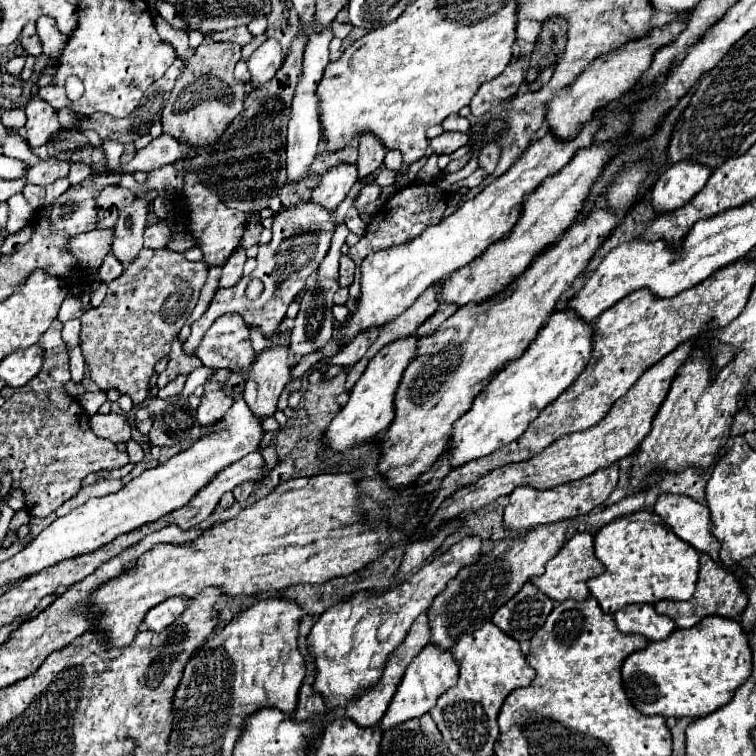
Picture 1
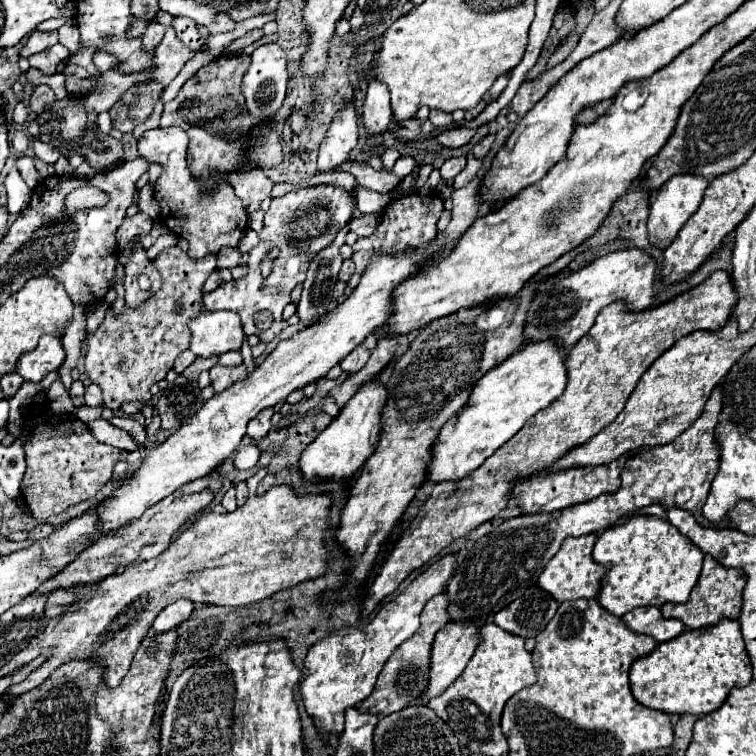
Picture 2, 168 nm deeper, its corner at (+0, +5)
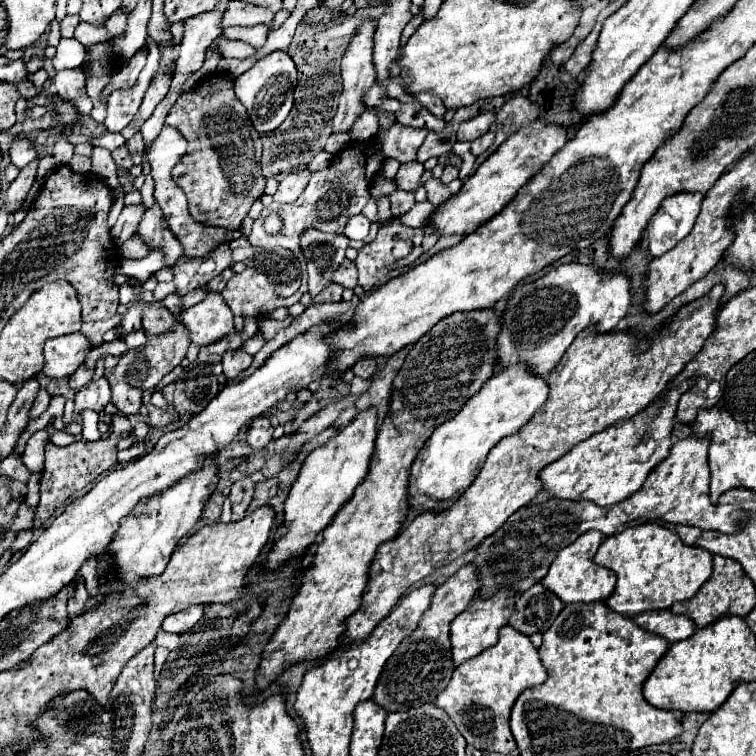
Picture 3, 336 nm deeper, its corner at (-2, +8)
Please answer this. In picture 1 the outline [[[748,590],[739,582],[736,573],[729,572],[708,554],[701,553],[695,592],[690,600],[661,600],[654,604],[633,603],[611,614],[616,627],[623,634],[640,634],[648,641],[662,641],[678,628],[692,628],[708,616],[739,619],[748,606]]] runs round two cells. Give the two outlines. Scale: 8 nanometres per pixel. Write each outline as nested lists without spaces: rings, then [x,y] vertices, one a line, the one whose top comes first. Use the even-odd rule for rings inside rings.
[[[701,553],[699,559],[699,574],[695,592],[690,600],[661,600],[653,604],[657,614],[672,619],[678,628],[692,628],[708,616],[722,616],[723,618],[739,619],[739,615],[748,606],[748,590],[739,582],[736,573],[729,572],[715,562],[708,554]]]
[[[633,603],[611,614],[623,634],[640,634],[648,641],[662,641],[677,627],[672,619],[657,614],[653,604]]]

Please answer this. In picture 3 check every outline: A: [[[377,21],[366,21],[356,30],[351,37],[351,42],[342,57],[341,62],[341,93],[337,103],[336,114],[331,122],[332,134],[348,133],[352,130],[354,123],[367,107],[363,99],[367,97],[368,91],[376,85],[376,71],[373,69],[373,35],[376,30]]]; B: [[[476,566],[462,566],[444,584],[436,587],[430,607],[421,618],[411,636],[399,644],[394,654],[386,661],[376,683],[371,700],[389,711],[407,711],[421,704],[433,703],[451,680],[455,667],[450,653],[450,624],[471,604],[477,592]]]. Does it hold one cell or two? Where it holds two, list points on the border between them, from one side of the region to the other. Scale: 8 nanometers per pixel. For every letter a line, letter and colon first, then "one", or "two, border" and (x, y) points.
A: one
B: one

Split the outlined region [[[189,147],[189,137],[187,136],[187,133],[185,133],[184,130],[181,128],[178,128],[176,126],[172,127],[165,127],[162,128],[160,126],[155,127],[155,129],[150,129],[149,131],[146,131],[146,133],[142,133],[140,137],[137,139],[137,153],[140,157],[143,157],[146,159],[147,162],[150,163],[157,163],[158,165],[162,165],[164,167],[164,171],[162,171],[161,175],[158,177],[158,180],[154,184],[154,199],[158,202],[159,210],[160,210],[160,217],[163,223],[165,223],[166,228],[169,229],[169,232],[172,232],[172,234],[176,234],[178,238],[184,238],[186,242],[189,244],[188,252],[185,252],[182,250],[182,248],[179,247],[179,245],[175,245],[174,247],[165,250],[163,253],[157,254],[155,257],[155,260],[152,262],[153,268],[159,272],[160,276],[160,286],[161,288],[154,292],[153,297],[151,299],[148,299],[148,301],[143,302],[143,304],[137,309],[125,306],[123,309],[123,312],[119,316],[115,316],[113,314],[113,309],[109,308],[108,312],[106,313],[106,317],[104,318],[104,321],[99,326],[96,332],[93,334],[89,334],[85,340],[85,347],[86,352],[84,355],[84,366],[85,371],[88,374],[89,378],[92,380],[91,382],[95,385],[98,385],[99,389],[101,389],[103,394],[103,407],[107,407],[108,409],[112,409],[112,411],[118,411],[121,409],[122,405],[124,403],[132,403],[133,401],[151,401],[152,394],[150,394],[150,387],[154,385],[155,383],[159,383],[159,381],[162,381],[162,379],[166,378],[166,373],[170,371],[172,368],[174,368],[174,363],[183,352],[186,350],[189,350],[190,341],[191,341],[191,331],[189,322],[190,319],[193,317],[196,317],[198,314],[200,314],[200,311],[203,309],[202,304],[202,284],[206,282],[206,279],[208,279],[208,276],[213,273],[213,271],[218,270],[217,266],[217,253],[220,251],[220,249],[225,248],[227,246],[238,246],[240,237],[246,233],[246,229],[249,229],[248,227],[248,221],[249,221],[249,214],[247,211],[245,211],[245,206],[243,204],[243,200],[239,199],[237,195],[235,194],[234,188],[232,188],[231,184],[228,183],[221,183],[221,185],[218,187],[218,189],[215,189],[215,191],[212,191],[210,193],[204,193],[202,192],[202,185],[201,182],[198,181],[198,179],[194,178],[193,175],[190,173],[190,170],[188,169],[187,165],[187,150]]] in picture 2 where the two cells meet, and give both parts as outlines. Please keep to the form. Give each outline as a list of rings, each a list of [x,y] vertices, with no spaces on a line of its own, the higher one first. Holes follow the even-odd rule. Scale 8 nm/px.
[[[157,126],[142,133],[137,139],[138,155],[147,162],[164,167],[153,186],[153,195],[158,202],[161,220],[169,232],[188,242],[189,257],[201,258],[210,253],[217,254],[227,246],[238,246],[240,237],[249,229],[249,214],[245,211],[243,200],[237,197],[231,184],[221,183],[215,191],[202,192],[201,182],[194,178],[188,169],[188,147],[187,133],[176,126]]]
[[[177,244],[174,247],[165,250],[163,253],[157,254],[155,260],[152,262],[152,266],[155,268],[155,270],[157,270],[157,272],[159,272],[161,286],[157,292],[154,292],[153,297],[151,297],[151,299],[148,299],[148,301],[143,302],[143,304],[137,307],[137,309],[125,306],[123,312],[117,317],[113,314],[113,309],[109,308],[108,312],[105,315],[106,317],[104,318],[104,321],[99,326],[97,331],[93,334],[89,334],[85,340],[86,352],[84,355],[83,364],[85,366],[85,371],[88,374],[89,378],[92,380],[91,382],[95,385],[98,385],[99,389],[101,389],[103,394],[103,407],[112,409],[112,411],[118,411],[121,409],[120,407],[122,407],[124,403],[132,403],[133,401],[151,401],[152,394],[150,394],[150,387],[166,378],[166,373],[174,368],[174,363],[177,357],[179,357],[186,350],[189,350],[191,341],[191,331],[189,326],[190,319],[200,314],[200,311],[203,309],[203,293],[201,291],[202,284],[206,282],[206,279],[208,279],[208,276],[210,276],[213,271],[218,270],[217,254],[210,253],[208,255],[205,255],[205,257],[193,258],[189,257],[187,252],[183,251],[182,248],[180,248]]]

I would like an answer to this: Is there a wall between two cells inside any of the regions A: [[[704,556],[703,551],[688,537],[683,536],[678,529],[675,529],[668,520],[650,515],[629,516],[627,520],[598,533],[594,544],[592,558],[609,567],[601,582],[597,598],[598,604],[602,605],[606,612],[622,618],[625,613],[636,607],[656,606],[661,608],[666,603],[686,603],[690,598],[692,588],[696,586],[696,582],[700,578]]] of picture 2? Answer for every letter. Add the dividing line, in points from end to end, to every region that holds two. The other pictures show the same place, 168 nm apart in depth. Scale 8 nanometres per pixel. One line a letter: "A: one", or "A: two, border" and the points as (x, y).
A: one

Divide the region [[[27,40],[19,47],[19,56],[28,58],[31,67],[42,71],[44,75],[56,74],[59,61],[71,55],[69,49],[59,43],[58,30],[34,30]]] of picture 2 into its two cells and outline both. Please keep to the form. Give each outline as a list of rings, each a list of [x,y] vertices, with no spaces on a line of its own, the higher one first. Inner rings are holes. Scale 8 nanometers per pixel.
[[[34,30],[27,40],[23,46],[19,47],[19,56],[24,58],[31,57],[35,53],[41,53],[48,47],[57,45],[59,33],[58,30],[48,32]]]
[[[58,42],[57,45],[53,45],[41,51],[41,53],[35,53],[31,57],[27,57],[31,67],[42,71],[44,75],[54,75],[57,72],[57,65],[62,58],[69,57],[71,55],[69,49],[64,47]]]

